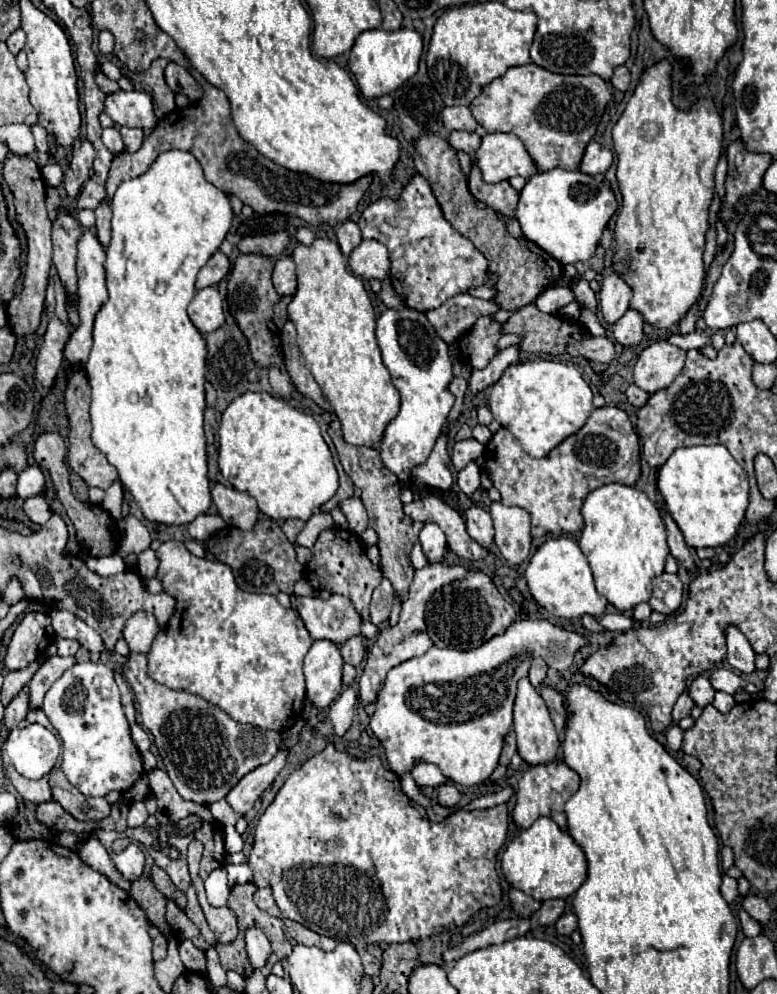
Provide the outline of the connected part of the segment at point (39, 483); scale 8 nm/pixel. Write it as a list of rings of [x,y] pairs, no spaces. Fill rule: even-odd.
[[[30,466],[26,468],[20,476],[18,476],[18,496],[20,498],[30,498],[30,496],[36,496],[36,494],[44,494],[46,490],[46,480],[44,480],[44,474],[38,466]]]

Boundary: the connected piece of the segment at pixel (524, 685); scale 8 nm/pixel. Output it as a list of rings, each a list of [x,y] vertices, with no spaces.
[[[528,678],[518,680],[518,692],[514,702],[514,730],[518,738],[518,754],[528,764],[548,764],[556,758],[558,752],[558,734],[554,728],[554,722],[550,718],[548,706],[540,692],[530,684]]]

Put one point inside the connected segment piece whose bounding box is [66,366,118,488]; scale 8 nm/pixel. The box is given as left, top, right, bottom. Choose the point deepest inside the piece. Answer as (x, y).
(83, 458)

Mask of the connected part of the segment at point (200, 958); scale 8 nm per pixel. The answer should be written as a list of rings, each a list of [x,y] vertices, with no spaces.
[[[190,940],[180,942],[178,948],[180,948],[180,958],[188,970],[202,972],[202,974],[206,972],[206,956],[202,950],[198,950]]]

